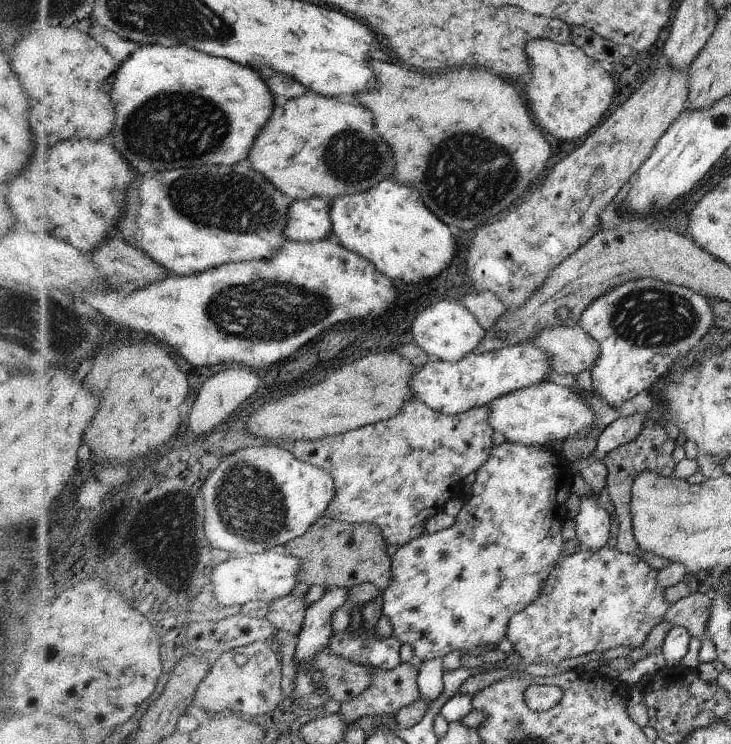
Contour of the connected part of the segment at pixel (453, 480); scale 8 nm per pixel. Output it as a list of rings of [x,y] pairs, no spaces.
[[[414,398],[410,399],[410,402],[405,402],[405,405],[402,405],[401,412],[391,419],[366,425],[362,428],[357,428],[339,435],[330,435],[321,440],[297,440],[292,453],[302,462],[320,467],[322,470],[330,473],[334,478],[334,482],[336,483],[336,496],[329,504],[329,508],[325,510],[326,517],[342,523],[370,523],[376,526],[376,528],[381,529],[381,533],[384,535],[385,541],[388,544],[398,544],[402,546],[408,541],[412,541],[424,534],[426,521],[435,514],[444,511],[444,504],[452,499],[454,492],[456,492],[456,486],[460,484],[460,480],[464,480],[464,478],[466,478],[468,474],[472,474],[472,472],[477,472],[488,460],[490,450],[492,450],[492,434],[494,434],[494,432],[492,432],[492,424],[489,422],[490,416],[492,416],[492,410],[488,405],[476,406],[459,415],[447,415],[432,410],[425,402]]]

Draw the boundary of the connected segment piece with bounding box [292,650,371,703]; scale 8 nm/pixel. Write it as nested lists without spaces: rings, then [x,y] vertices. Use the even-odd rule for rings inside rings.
[[[328,650],[318,653],[310,661],[305,661],[297,674],[296,687],[292,694],[298,698],[308,696],[318,686],[324,685],[331,700],[344,703],[358,696],[371,683],[369,668],[334,655]],[[315,671],[322,671],[324,677],[319,683],[312,685],[311,676]]]

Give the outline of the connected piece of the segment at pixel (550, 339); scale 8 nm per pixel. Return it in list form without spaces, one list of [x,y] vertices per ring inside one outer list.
[[[579,324],[571,327],[552,327],[535,335],[529,342],[544,349],[549,354],[550,362],[556,372],[577,376],[583,370],[591,370],[600,354],[600,345]]]

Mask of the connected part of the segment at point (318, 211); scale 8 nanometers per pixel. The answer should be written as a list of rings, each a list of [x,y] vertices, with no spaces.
[[[324,197],[294,201],[289,206],[285,234],[288,240],[315,243],[332,233],[332,204]]]

